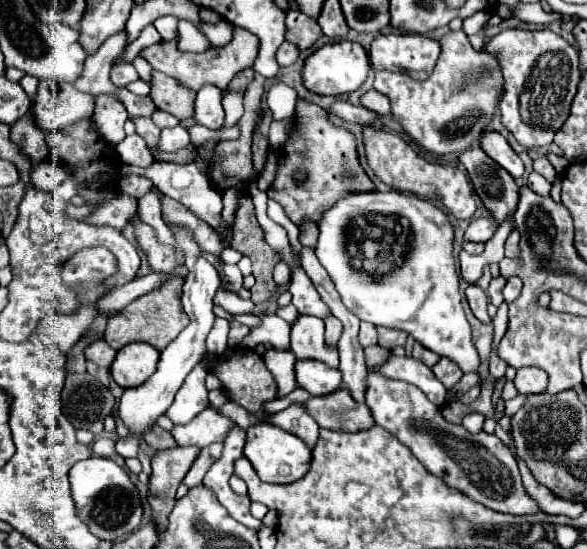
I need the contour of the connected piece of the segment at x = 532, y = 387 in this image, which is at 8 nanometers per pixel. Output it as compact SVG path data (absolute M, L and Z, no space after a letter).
M523 367L517 369L517 375L513 379L515 387L519 389L519 393L523 395L531 395L531 393L543 393L547 389L547 373L543 373L543 369L537 367Z

